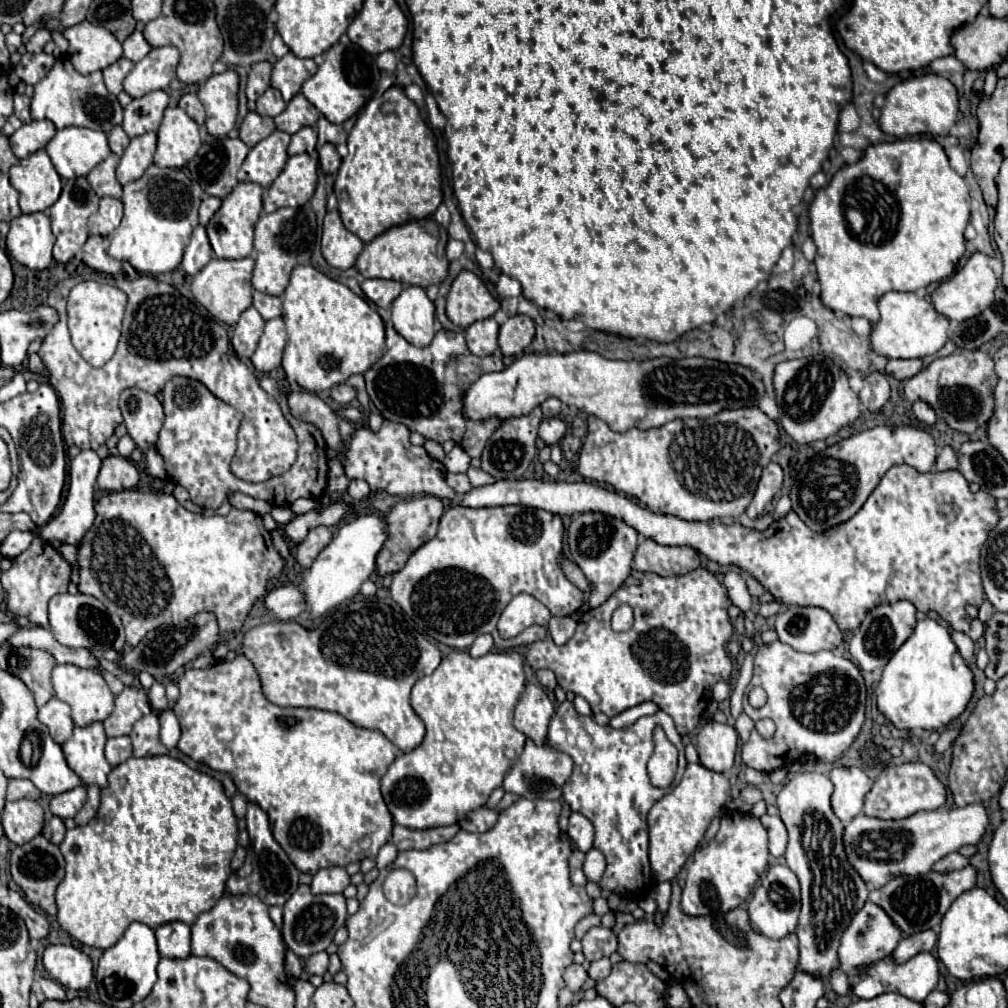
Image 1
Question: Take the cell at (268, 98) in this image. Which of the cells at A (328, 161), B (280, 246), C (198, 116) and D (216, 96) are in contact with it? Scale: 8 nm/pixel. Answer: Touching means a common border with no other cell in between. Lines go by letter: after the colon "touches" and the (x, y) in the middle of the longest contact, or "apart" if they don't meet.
A: apart
B: apart
C: apart
D: apart

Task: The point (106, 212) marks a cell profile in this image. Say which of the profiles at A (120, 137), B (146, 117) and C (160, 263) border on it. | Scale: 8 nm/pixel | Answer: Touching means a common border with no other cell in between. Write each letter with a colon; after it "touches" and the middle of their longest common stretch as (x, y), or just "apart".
A: apart
B: apart
C: touches (114, 230)

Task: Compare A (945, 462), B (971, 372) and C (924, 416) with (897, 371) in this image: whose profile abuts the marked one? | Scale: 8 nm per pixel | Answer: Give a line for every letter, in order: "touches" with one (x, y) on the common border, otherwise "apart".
A: apart
B: touches (913, 376)
C: apart

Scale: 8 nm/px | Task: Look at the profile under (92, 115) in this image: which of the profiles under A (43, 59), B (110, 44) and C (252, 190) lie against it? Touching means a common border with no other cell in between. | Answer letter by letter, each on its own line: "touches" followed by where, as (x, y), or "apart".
A: touches (47, 74)
B: touches (78, 70)
C: apart

